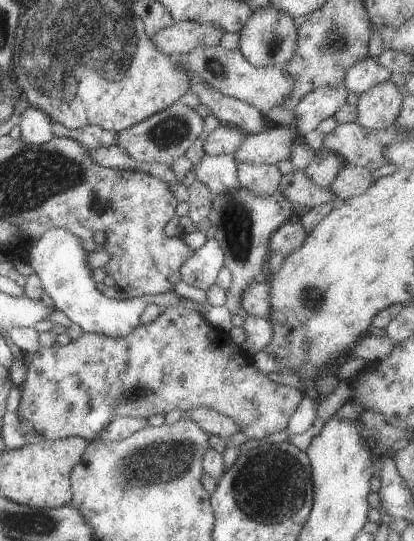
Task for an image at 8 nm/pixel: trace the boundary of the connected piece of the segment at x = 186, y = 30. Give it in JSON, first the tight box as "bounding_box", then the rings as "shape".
{"bounding_box":[152,20,222,58],"shape":[[[186,20],[174,22],[170,27],[152,35],[156,49],[175,58],[199,47],[210,47],[220,43],[222,27],[216,23],[196,23]]]}

